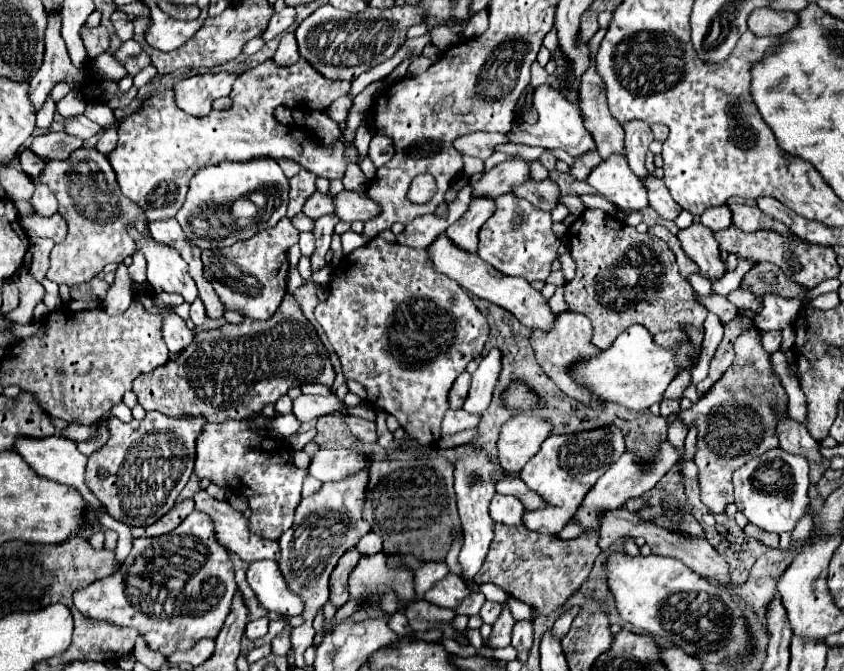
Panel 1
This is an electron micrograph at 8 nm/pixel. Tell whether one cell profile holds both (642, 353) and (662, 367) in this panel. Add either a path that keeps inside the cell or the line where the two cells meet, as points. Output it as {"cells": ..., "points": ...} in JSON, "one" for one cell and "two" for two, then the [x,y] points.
{"cells":"one","points":[[657,370]]}

